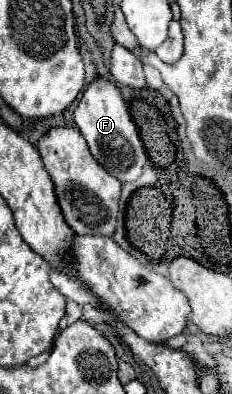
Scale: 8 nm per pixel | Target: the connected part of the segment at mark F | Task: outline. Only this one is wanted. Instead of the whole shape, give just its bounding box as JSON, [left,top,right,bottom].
[75,78,147,182]

